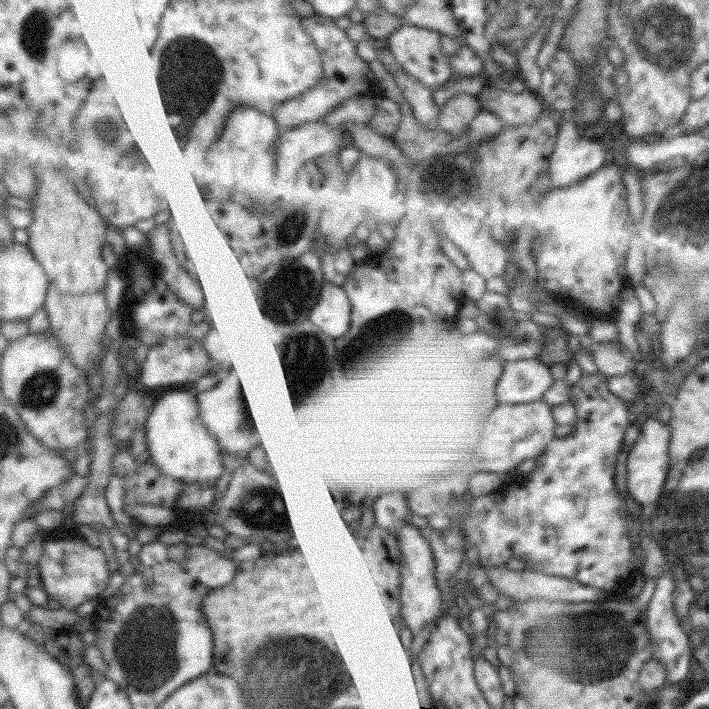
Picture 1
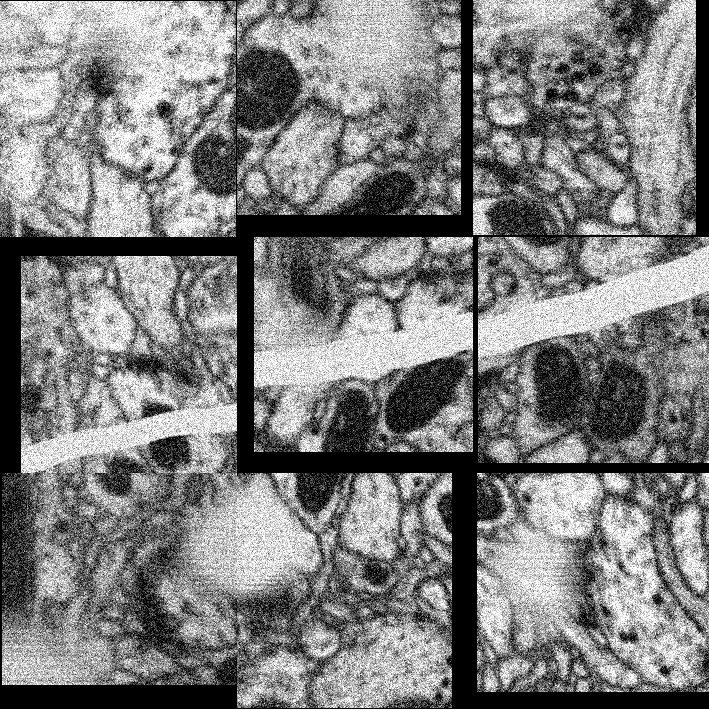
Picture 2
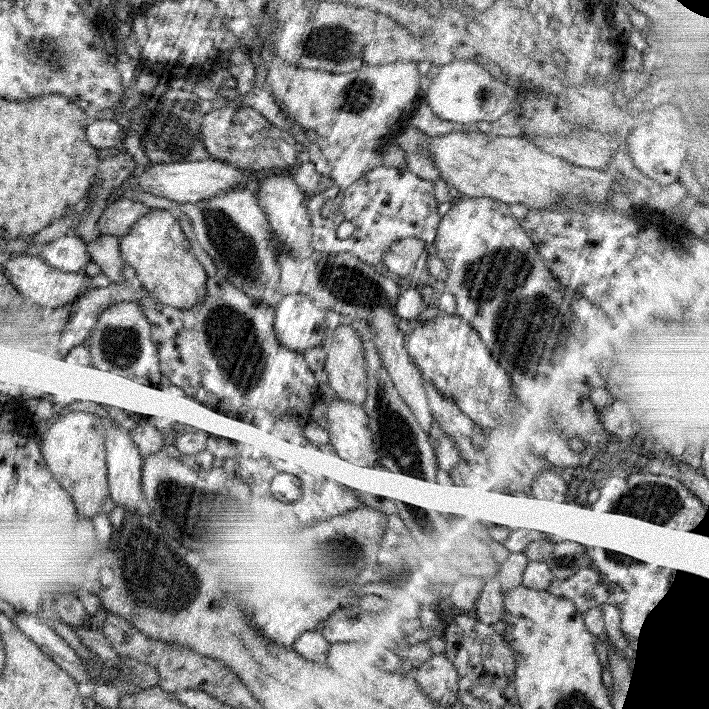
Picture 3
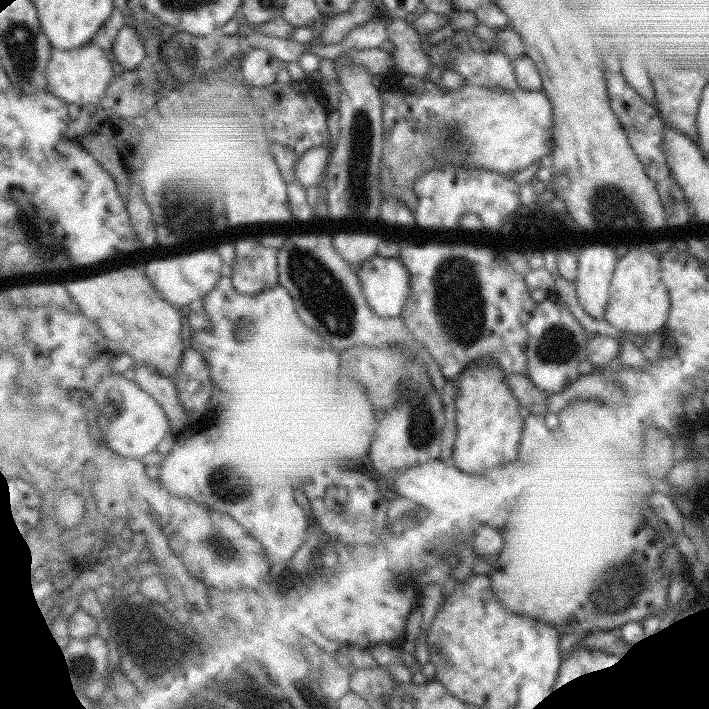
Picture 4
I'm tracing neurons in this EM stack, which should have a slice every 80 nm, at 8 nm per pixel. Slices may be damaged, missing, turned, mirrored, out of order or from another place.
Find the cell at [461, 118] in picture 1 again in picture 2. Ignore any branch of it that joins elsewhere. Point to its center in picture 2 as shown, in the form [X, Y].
[511, 152]

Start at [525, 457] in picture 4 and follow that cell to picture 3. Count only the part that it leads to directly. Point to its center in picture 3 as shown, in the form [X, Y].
[102, 252]

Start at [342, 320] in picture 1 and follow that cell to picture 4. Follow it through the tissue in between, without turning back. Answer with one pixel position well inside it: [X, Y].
[386, 281]

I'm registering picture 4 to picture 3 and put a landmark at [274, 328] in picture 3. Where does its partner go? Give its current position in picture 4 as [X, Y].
[415, 294]

